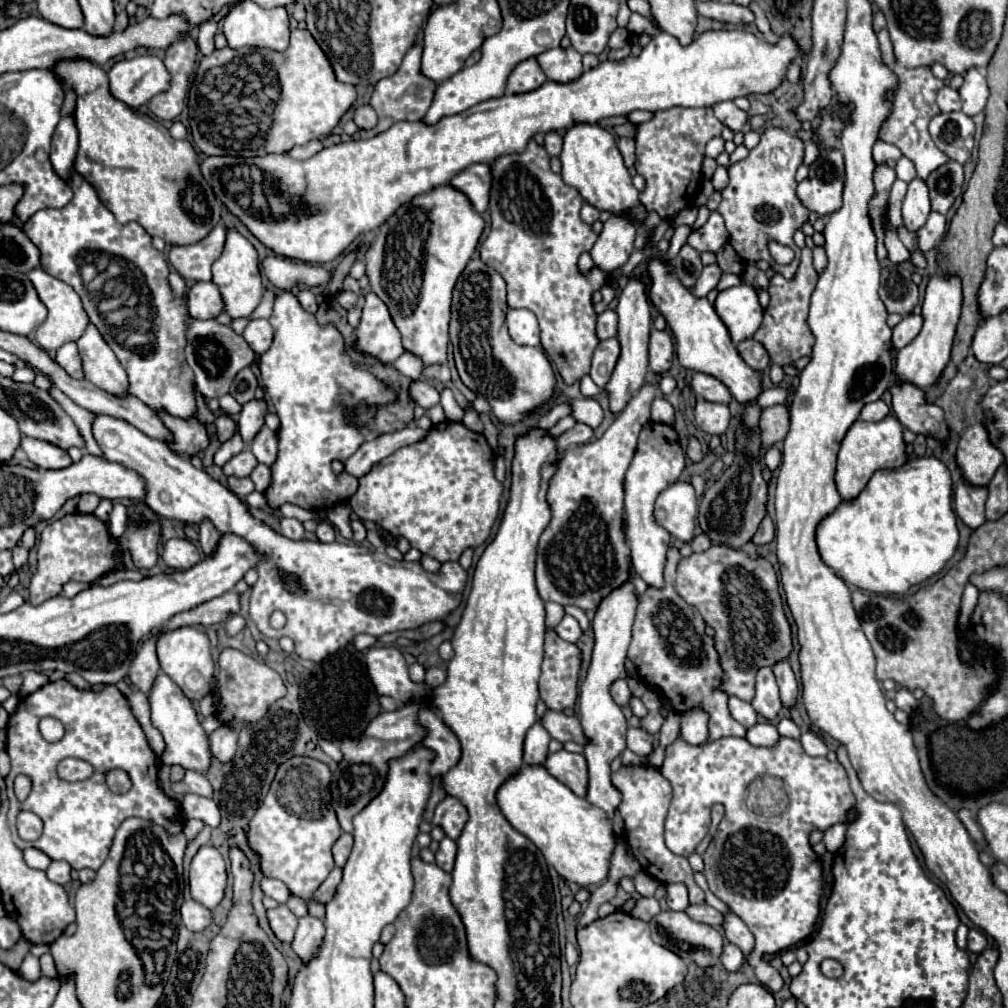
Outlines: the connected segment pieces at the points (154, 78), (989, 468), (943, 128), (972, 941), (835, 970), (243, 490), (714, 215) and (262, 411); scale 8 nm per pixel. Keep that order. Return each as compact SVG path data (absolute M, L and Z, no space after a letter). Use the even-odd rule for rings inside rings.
M135 56L131 60L119 60L111 66L107 76L113 98L125 102L131 108L139 108L151 100L151 96L167 90L171 80L163 60L157 56Z
M981 424L969 426L957 444L957 466L971 486L987 486L995 470L1003 464L1003 454L987 440Z
M963 112L937 114L929 122L929 132L935 146L951 160L967 164L975 146L975 124Z
M971 928L967 948L969 948L971 952L975 952L975 954L981 954L981 952L985 950L985 946L987 946L987 938L985 938L985 934L983 934L981 930L977 930L977 928Z
M825 959L821 964L821 971L829 978L839 978L843 975L843 967L833 959Z
M229 478L229 490L231 492L235 492L241 500L247 496L247 494L251 494L255 488L253 488L253 482L251 482L251 478Z
M711 212L705 226L699 230L691 230L687 244L693 246L697 252L719 252L727 242L727 228L719 212Z
M249 400L247 404L243 404L241 418L237 422L237 430L241 432L245 444L251 444L255 434L263 428L267 412L269 410L267 410L267 402L265 400Z

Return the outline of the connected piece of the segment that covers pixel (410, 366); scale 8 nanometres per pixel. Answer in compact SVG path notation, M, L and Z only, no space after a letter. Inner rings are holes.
M405 352L403 356L399 356L399 358L393 362L393 368L399 370L403 376L407 376L407 378L411 378L411 380L419 380L421 370L423 370L423 364L419 364L419 358L417 358L417 356L411 356L409 352Z

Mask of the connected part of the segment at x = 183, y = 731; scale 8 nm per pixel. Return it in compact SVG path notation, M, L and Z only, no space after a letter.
M167 674L157 676L157 680L153 682L153 688L151 688L147 698L149 698L149 706L151 706L151 722L163 734L165 744L167 744L167 748L161 756L163 762L169 764L169 766L179 764L179 766L189 768L189 770L205 772L209 768L209 762L211 762L209 740L205 736L205 730L203 730L201 722L197 720L197 712L193 710L191 700L187 700L183 696L179 686Z

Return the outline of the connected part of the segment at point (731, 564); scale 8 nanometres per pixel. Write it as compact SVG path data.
M711 546L701 554L683 558L677 566L677 592L681 598L695 606L703 620L715 628L715 646L723 664L723 690L745 702L753 700L755 674L761 666L773 666L775 660L787 658L791 652L791 628L783 614L777 576L765 558L749 558L745 552L729 546Z

